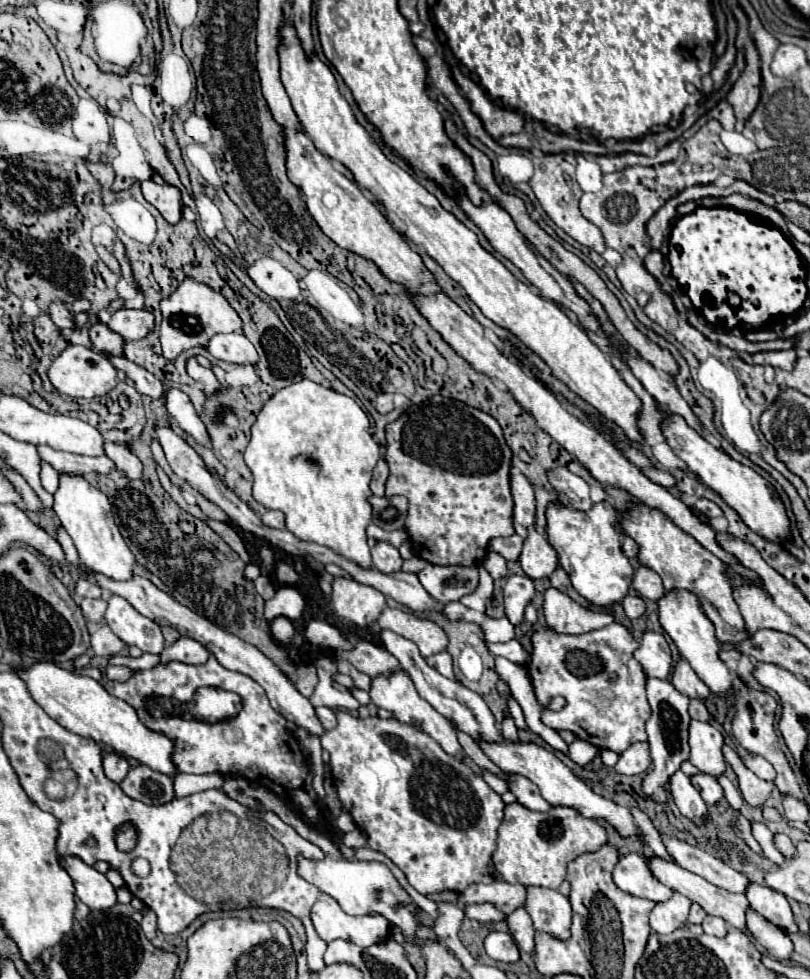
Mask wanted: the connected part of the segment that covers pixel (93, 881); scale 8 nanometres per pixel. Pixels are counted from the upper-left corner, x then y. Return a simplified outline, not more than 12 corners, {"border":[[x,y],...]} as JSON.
{"border":[[58,856],[92,910],[116,904],[114,886],[78,856]]}

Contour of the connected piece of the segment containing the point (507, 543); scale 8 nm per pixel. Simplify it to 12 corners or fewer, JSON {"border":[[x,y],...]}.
{"border":[[518,534],[492,538],[490,550],[506,560],[518,560],[522,538]]}

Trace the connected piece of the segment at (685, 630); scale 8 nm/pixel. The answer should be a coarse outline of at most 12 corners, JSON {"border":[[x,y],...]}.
{"border":[[680,588],[658,598],[658,620],[714,694],[734,676],[718,658],[700,598]]}

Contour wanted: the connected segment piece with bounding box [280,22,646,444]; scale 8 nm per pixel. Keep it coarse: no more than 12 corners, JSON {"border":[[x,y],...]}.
{"border":[[290,22],[282,82],[314,146],[406,238],[630,442],[642,400],[558,304],[522,284],[382,154]]}

